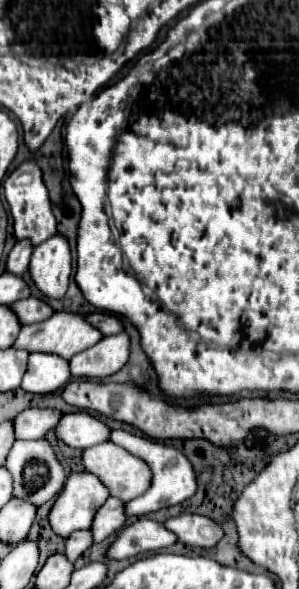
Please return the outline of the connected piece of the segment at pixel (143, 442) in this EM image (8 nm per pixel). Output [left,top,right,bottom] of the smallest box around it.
[111,430,197,516]

